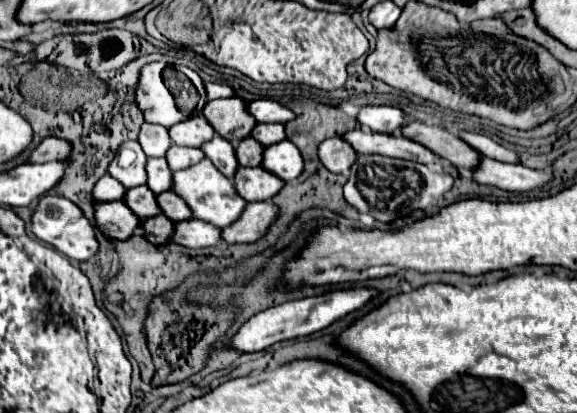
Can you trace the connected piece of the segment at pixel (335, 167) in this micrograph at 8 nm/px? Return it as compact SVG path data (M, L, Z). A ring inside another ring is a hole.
M332 137L318 145L318 159L328 171L346 175L356 161L356 151L344 139Z

